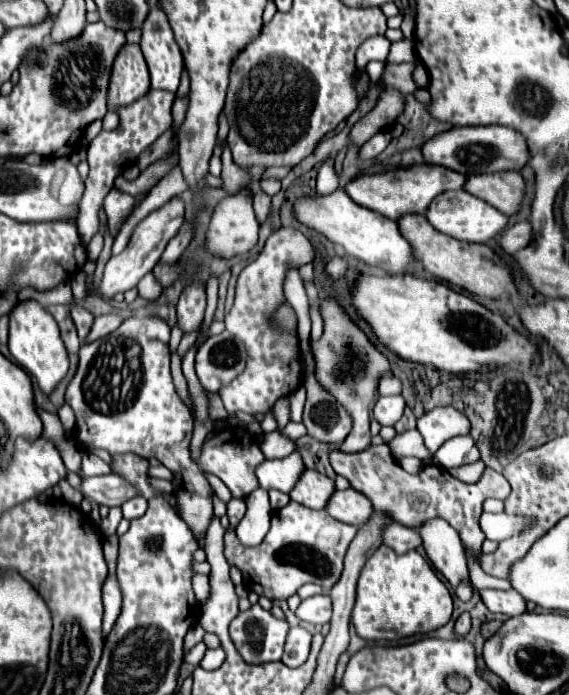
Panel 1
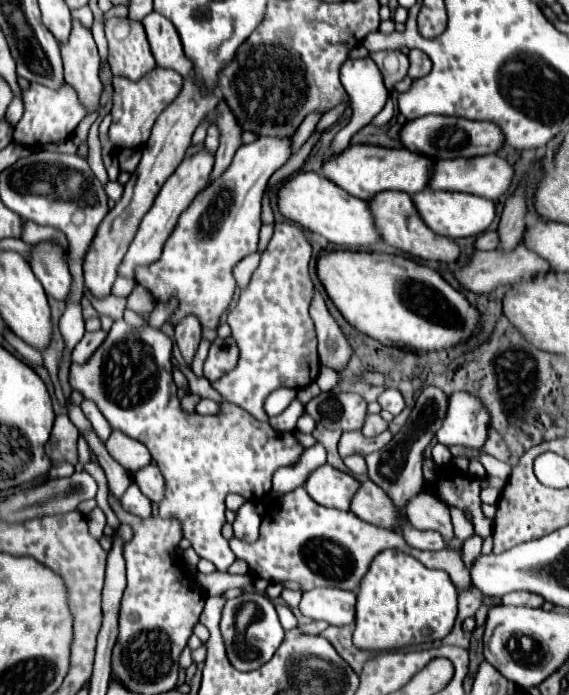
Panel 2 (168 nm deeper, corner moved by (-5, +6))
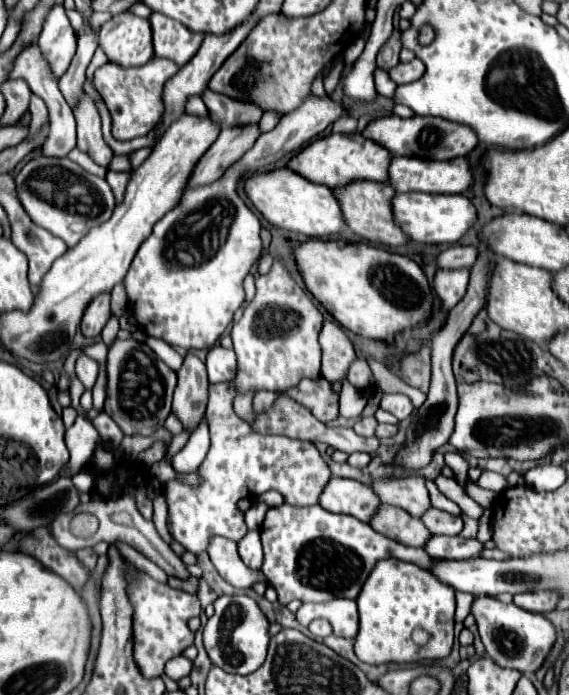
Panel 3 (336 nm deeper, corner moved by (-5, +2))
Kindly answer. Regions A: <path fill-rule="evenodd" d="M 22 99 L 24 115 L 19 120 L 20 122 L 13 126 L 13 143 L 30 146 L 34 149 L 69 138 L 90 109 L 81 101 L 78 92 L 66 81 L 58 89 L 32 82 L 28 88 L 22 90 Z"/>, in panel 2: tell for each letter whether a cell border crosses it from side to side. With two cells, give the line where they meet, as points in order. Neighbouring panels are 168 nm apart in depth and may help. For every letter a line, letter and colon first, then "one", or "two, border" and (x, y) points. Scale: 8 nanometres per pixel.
A: one

